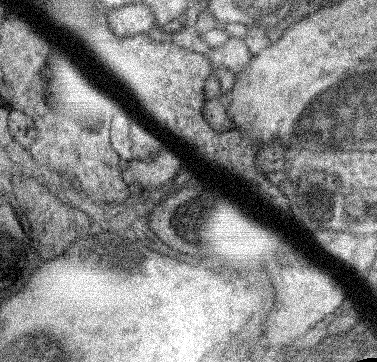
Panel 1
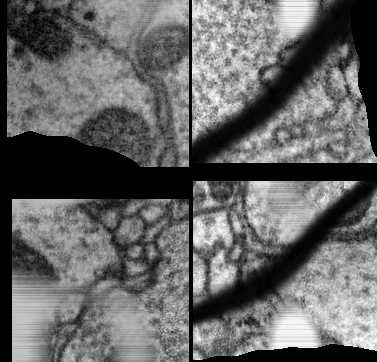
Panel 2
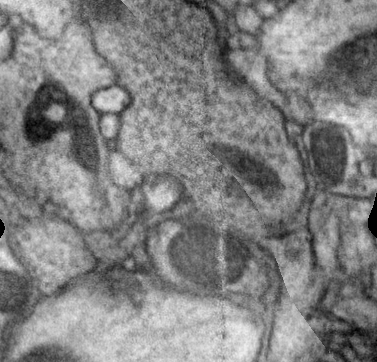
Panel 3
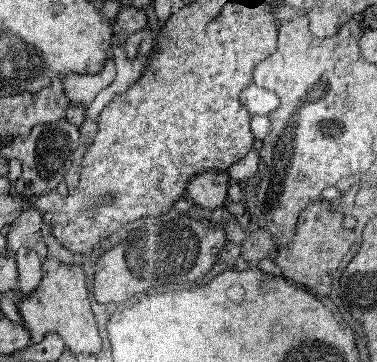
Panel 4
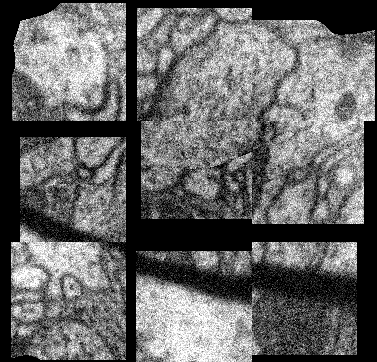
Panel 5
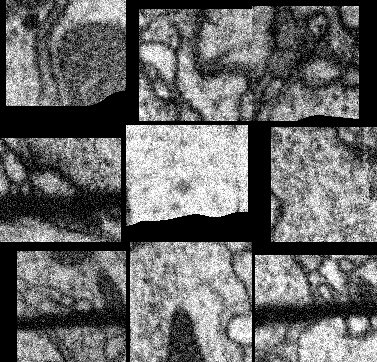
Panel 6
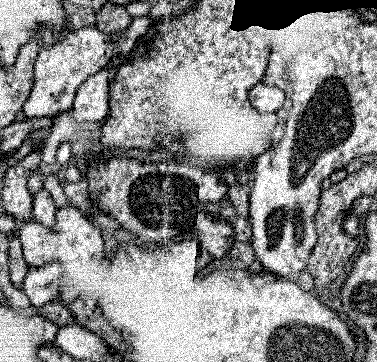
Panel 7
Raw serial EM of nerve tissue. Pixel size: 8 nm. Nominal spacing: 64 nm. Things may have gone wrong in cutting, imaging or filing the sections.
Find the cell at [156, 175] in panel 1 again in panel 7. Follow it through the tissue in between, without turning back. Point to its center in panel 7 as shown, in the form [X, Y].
[206, 186]

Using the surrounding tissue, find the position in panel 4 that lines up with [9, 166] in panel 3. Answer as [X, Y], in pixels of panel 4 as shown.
[362, 166]

